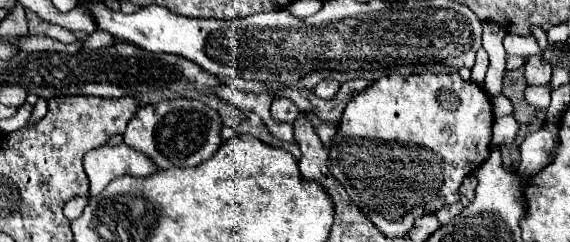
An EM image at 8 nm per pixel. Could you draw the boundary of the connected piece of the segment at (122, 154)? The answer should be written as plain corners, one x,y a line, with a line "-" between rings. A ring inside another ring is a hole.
126,143
92,149
84,155
84,169
90,179
90,195
98,195
116,177
150,177
158,171
156,163
152,163
144,153
130,149

